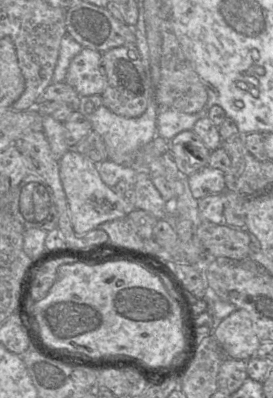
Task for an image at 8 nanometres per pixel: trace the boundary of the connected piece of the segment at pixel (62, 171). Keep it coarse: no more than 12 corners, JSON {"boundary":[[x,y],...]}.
{"boundary":[[76,150],[58,161],[78,234],[125,218],[134,206]]}

